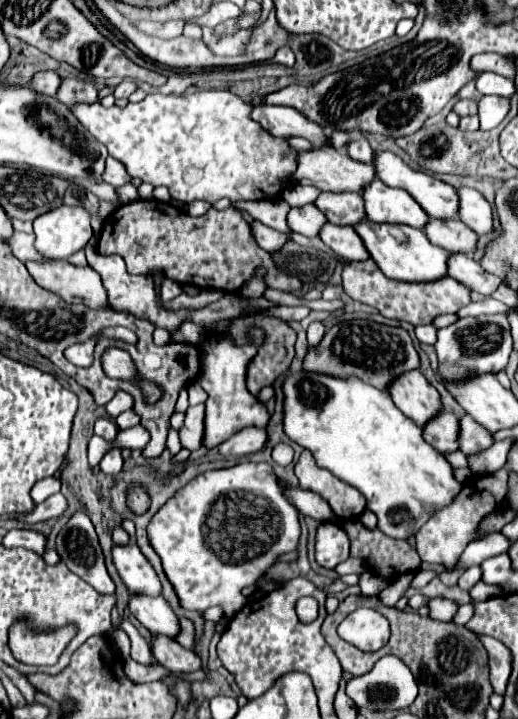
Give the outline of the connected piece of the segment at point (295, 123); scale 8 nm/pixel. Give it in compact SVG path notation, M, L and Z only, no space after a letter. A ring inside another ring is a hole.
M257 104L251 116L273 136L279 138L301 136L307 138L313 146L329 146L329 138L323 134L323 130L289 106Z

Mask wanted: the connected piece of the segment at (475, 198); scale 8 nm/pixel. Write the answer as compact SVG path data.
M459 188L459 218L477 234L493 234L493 210L491 204L485 200L485 196L473 188Z

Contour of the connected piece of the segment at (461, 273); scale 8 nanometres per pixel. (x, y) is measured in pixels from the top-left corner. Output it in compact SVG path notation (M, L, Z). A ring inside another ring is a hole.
M451 254L449 258L449 274L463 286L469 286L471 292L479 292L483 296L491 296L493 290L501 284L501 280L489 272L485 272L471 256L467 254Z

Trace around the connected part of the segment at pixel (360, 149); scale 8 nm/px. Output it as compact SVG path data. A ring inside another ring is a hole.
M365 138L353 140L349 144L349 156L357 162L369 162L369 164L375 162L375 150L369 146L369 142L365 142Z

